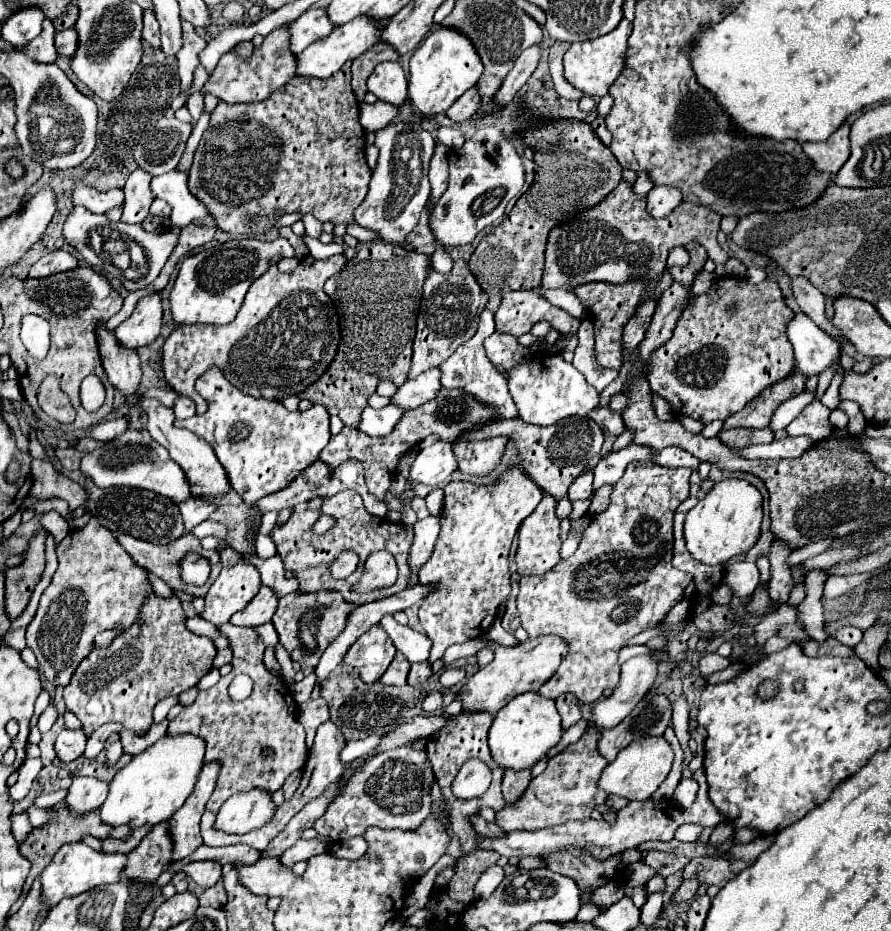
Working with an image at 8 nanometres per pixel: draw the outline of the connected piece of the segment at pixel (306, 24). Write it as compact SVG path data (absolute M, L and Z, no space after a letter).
M310 8L298 20L290 24L290 50L300 54L312 42L328 36L332 32L332 22L326 16L324 8Z

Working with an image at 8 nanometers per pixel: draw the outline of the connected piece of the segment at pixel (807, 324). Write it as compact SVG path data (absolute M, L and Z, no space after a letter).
M798 312L792 316L786 324L786 336L794 348L796 368L806 376L820 374L840 356L840 344L824 334L806 314Z

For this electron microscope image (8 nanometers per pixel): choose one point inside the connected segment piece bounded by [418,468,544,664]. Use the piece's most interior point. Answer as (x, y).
(469, 567)

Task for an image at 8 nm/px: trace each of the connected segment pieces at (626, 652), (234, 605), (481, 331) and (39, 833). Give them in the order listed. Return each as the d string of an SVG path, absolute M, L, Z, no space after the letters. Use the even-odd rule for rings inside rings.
M626 646L620 650L620 664L624 664L628 658L640 656L640 654L648 654L648 646Z
M240 560L234 568L222 568L220 576L204 598L206 604L200 616L216 626L226 624L232 614L248 606L248 602L258 594L260 586L262 582L258 568L246 560Z
M484 310L480 314L480 324L478 324L478 332L474 334L474 338L466 340L462 346L458 346L458 350L440 366L442 372L442 386L444 388L462 388L464 392L472 394L474 398L478 398L480 402L494 406L504 418L516 418L516 406L512 402L512 396L508 394L508 384L502 378L502 374L496 372L496 368L492 366L492 362L488 362L486 354L484 354L484 340L494 332L494 314L490 310Z
M60 802L60 804L56 804L54 808L56 808L56 818L54 818L54 822L50 822L50 824L46 824L46 826L42 826L42 828L36 828L34 832L30 832L28 840L20 846L20 854L24 854L24 858L30 860L32 868L30 868L30 874L28 874L26 888L22 890L22 896L18 898L18 902L10 908L10 914L14 914L14 912L18 910L18 906L24 902L24 898L26 898L32 882L34 882L36 876L42 872L42 868L48 866L48 862L52 860L52 856L56 854L56 850L60 850L60 846L64 846L64 844L68 844L68 842L80 842L84 836L94 836L94 838L102 840L102 838L106 838L106 836L110 834L110 830L112 830L110 826L106 826L106 824L100 822L100 816L98 816L96 810L90 812L90 814L86 814L86 816L82 816L82 818L72 818L70 812L68 812L66 802Z

